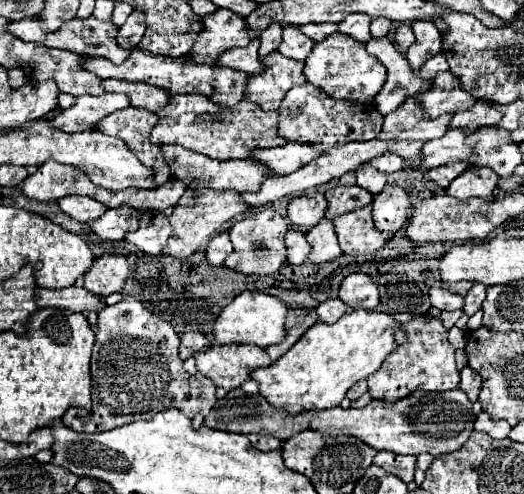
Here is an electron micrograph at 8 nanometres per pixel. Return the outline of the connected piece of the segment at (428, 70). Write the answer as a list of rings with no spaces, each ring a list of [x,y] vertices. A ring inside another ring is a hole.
[[[387,38],[369,40],[369,42],[365,44],[365,50],[367,50],[371,56],[379,58],[379,60],[383,62],[383,66],[387,68],[387,82],[385,82],[385,86],[381,88],[381,92],[377,94],[377,98],[373,98],[377,110],[379,110],[383,116],[389,114],[389,112],[393,112],[397,106],[401,106],[407,96],[415,96],[417,92],[429,90],[429,84],[431,84],[431,80],[433,80],[433,76],[435,76],[437,72],[449,70],[449,64],[447,64],[445,56],[443,56],[443,54],[437,54],[437,56],[433,56],[433,58],[429,58],[429,60],[425,62],[425,66],[421,68],[419,76],[413,76],[413,70],[411,70],[411,66],[409,66],[407,58],[405,58],[405,56],[395,48],[395,44],[391,44]]]

